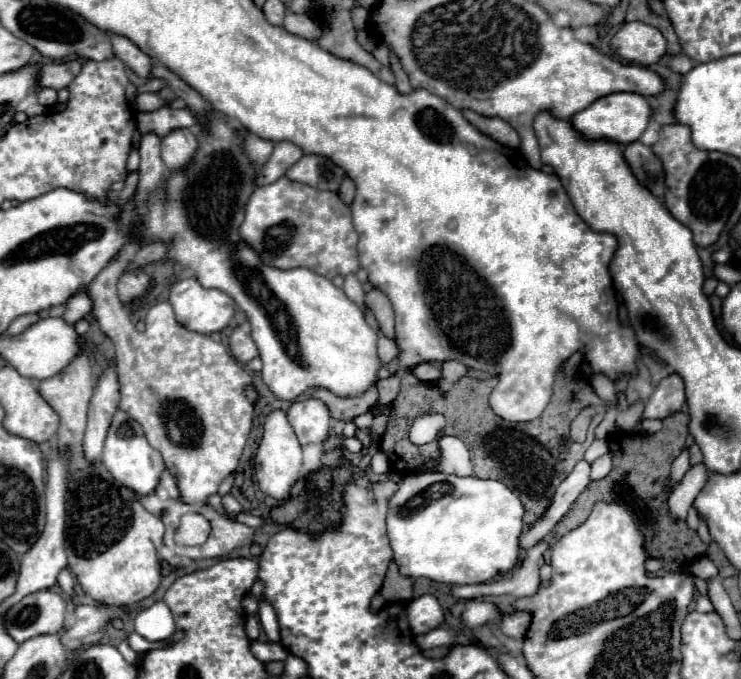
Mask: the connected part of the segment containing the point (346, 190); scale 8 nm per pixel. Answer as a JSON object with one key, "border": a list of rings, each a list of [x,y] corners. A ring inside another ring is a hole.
{"border":[[[345,178],[341,188],[339,188],[339,198],[349,206],[353,202],[353,196],[355,196],[355,186],[353,186],[353,182],[349,178]]]}

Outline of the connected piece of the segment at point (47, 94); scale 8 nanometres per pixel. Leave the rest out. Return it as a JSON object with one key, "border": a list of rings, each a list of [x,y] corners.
{"border":[[[39,88],[39,104],[49,108],[57,102],[57,92],[53,88]]]}

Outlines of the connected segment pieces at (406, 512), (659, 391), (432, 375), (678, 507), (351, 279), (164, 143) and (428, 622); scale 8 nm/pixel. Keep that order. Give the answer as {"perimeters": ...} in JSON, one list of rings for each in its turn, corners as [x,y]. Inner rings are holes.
{"perimeters":[[[[441,472],[405,476],[399,490],[391,496],[387,510],[387,536],[393,548],[393,560],[401,574],[413,578],[423,576],[441,584],[481,584],[495,580],[519,566],[519,538],[525,528],[523,514],[521,500],[499,480],[447,476]],[[447,484],[451,484],[451,500],[447,500]]],[[[671,374],[659,382],[645,406],[645,418],[667,418],[679,412],[685,402],[685,382],[679,374]]],[[[419,364],[415,370],[413,370],[413,376],[417,380],[423,380],[423,382],[433,382],[433,380],[439,380],[441,372],[433,366],[433,364]]],[[[691,464],[687,474],[683,476],[683,480],[677,484],[673,494],[669,496],[671,516],[675,516],[675,520],[685,520],[687,518],[687,510],[691,508],[697,494],[703,490],[709,476],[711,474],[703,464]]],[[[351,274],[351,276],[347,276],[345,278],[345,284],[343,284],[343,292],[365,312],[365,304],[363,304],[363,286],[359,284],[359,280],[357,280],[357,276],[355,274]]],[[[187,128],[171,130],[161,138],[161,158],[169,170],[187,164],[187,156],[195,152],[195,134]]],[[[431,594],[421,596],[421,598],[415,598],[407,606],[407,620],[409,620],[411,632],[415,636],[417,634],[425,634],[425,632],[437,628],[443,622],[441,604]]]]}

